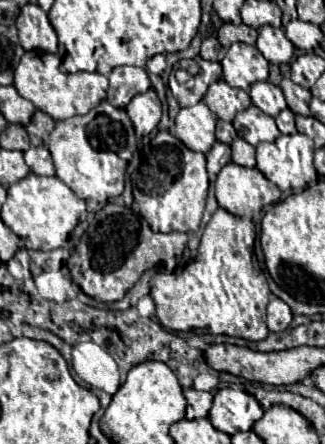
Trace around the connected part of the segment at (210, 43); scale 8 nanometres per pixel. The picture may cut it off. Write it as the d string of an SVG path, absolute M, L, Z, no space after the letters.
M207 38L201 44L201 58L203 60L213 60L213 62L221 62L225 58L225 48L219 44L217 38Z

